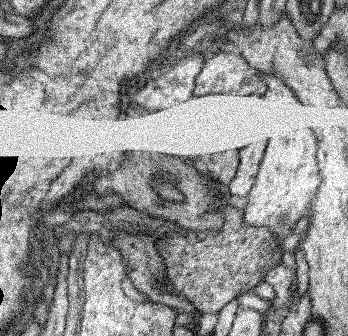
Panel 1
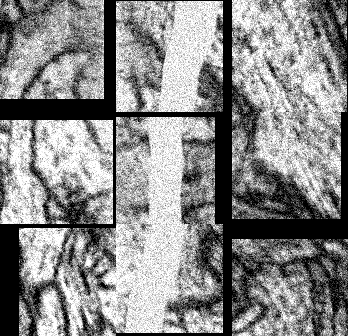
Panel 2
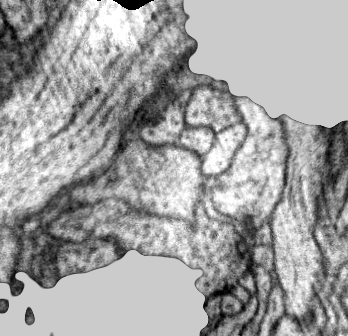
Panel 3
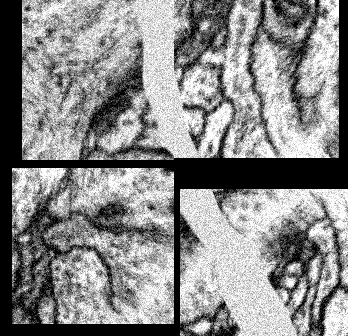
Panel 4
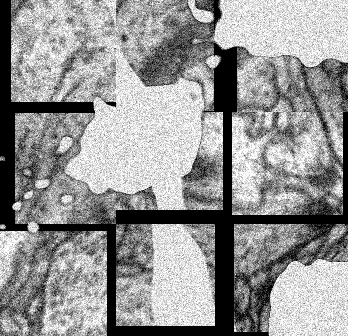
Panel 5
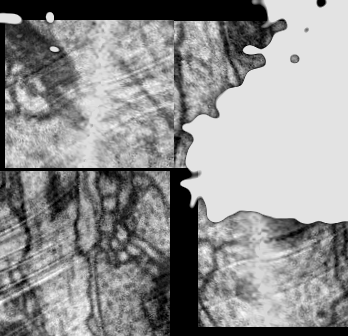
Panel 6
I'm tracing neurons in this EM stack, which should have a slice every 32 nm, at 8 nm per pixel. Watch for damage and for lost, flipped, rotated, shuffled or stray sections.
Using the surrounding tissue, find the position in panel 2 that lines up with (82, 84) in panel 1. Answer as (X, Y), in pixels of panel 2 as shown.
(295, 117)

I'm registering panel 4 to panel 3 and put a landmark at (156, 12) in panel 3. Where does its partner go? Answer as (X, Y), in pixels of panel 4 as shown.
(115, 19)

